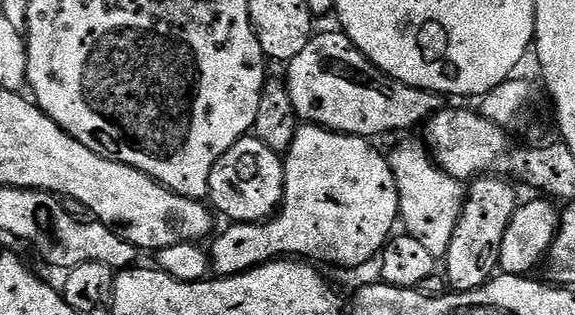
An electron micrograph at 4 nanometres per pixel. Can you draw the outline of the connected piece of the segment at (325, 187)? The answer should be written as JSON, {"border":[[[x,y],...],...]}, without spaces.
{"border":[[[310,124],[300,125],[297,136],[293,144],[287,150],[285,161],[283,163],[285,172],[285,188],[283,189],[283,205],[279,207],[277,213],[268,218],[265,222],[236,222],[228,225],[228,230],[223,230],[219,235],[214,235],[215,243],[209,246],[211,255],[211,268],[218,277],[232,278],[238,274],[249,272],[253,268],[263,266],[267,262],[273,262],[282,259],[284,256],[294,256],[299,260],[306,260],[311,264],[320,264],[319,262],[328,262],[331,266],[363,266],[371,257],[378,255],[383,247],[387,245],[392,237],[391,229],[397,226],[400,221],[399,216],[399,197],[397,196],[397,184],[393,180],[390,161],[380,150],[373,148],[370,141],[365,138],[357,138],[353,134],[337,134],[333,130],[324,130],[321,126]]]}

